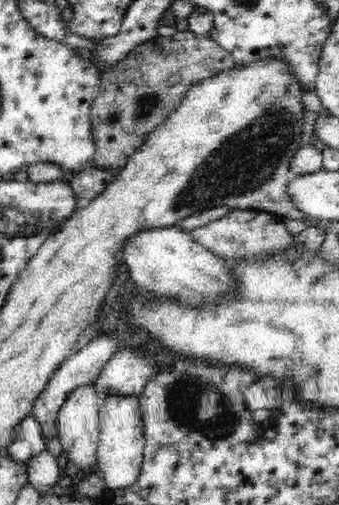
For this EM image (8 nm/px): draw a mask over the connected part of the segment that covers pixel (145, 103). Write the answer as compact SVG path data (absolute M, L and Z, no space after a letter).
M178 31L172 36L157 35L146 43L134 47L124 60L104 71L98 84L98 92L91 106L91 123L93 124L93 139L95 151L92 155L92 165L119 171L124 168L132 156L144 144L146 137L182 102L183 96L195 84L204 78L210 78L222 70L234 68L233 56L224 50L209 36L200 36L190 31Z

